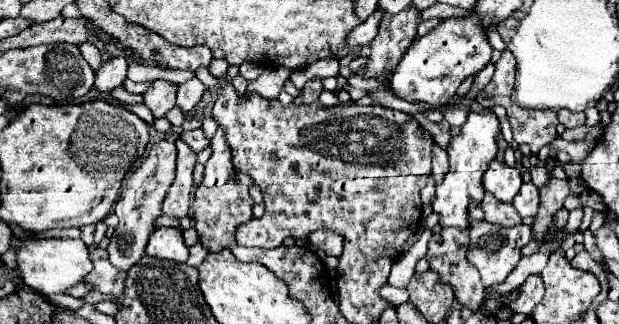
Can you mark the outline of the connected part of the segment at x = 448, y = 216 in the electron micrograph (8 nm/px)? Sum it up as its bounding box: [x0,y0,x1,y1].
[431,109,499,229]

